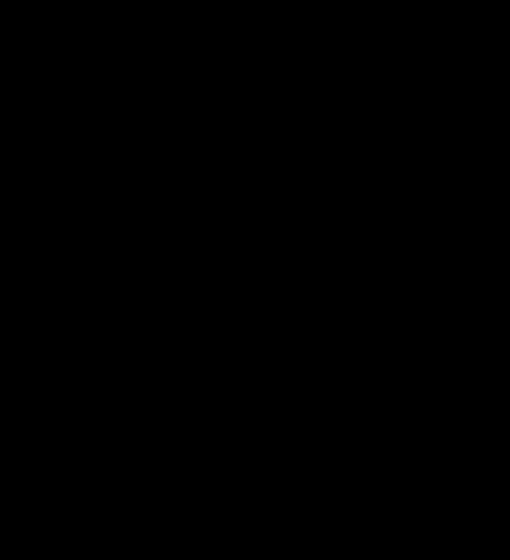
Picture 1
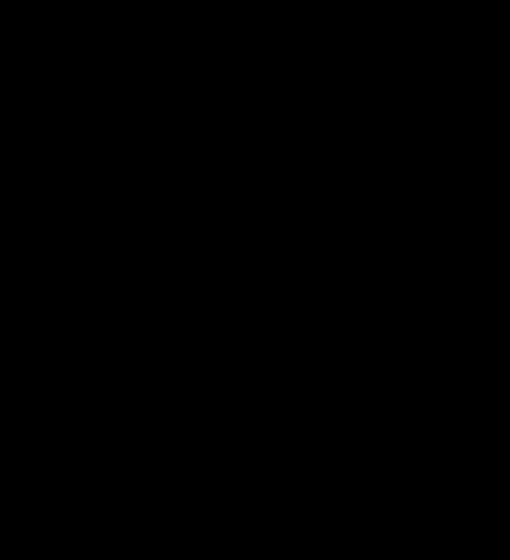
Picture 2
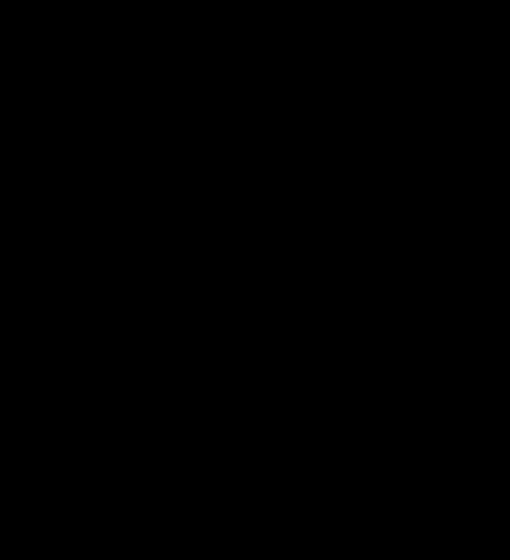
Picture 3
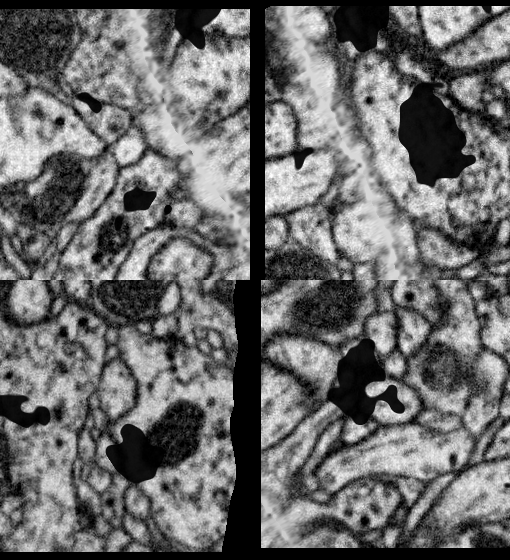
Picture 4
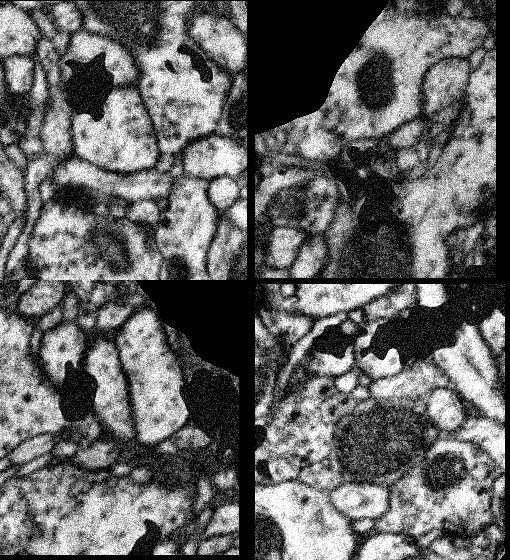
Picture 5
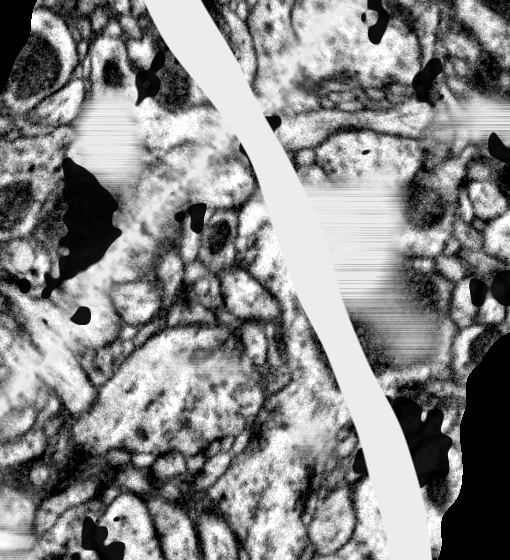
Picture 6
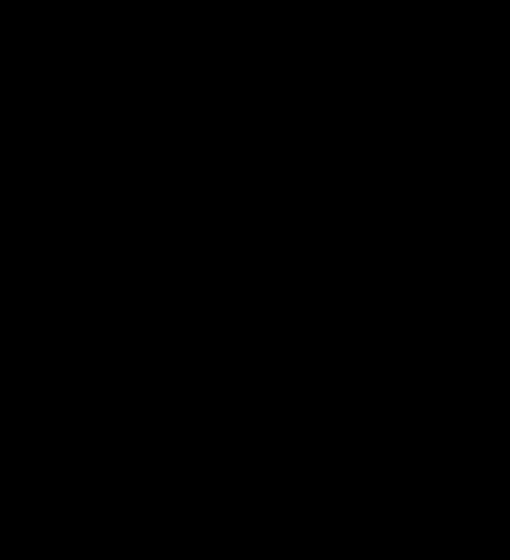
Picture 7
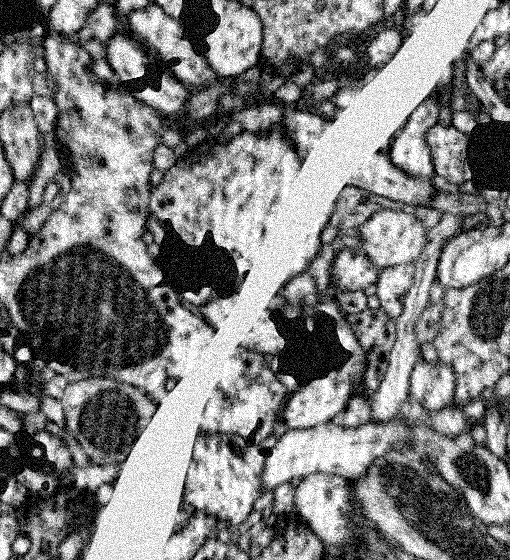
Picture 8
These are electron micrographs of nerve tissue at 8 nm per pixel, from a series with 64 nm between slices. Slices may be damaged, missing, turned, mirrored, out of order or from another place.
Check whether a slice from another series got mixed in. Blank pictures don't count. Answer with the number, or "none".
none

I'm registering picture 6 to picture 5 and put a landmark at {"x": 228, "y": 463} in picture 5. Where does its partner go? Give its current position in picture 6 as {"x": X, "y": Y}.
{"x": 40, "y": 497}

